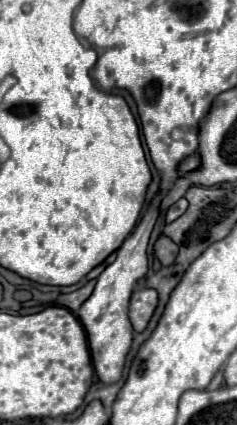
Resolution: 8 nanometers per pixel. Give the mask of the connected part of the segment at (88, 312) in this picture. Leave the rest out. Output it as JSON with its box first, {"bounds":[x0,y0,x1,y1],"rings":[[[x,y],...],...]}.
{"bounds":[77,196,159,384],"rings":[[[159,196],[151,202],[149,210],[143,214],[137,228],[127,236],[127,240],[117,250],[115,262],[105,266],[105,270],[99,274],[97,284],[91,292],[91,296],[83,302],[83,306],[77,312],[77,318],[81,320],[85,332],[87,332],[88,345],[92,366],[95,366],[95,374],[103,384],[117,382],[123,373],[125,356],[131,348],[133,340],[133,328],[127,316],[129,310],[129,298],[135,288],[135,282],[147,274],[147,244],[151,230],[155,226],[155,220],[159,216]]]}

